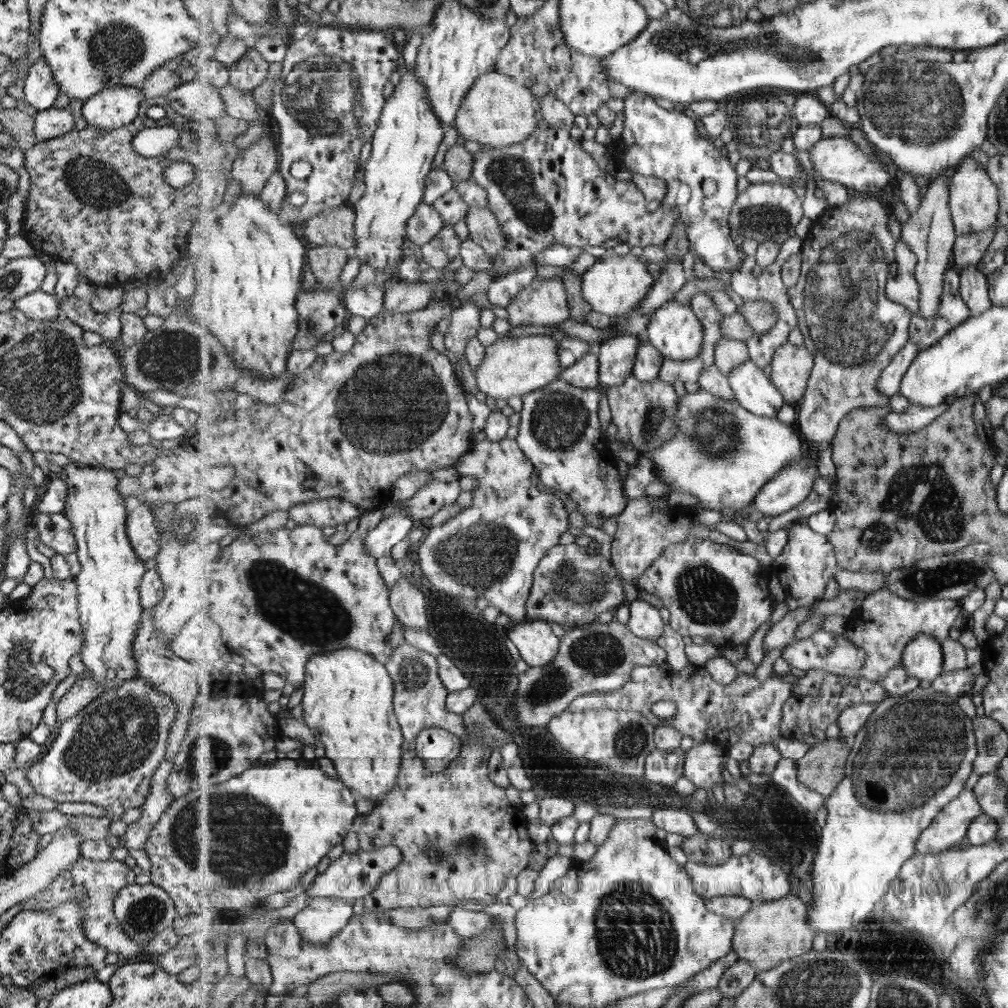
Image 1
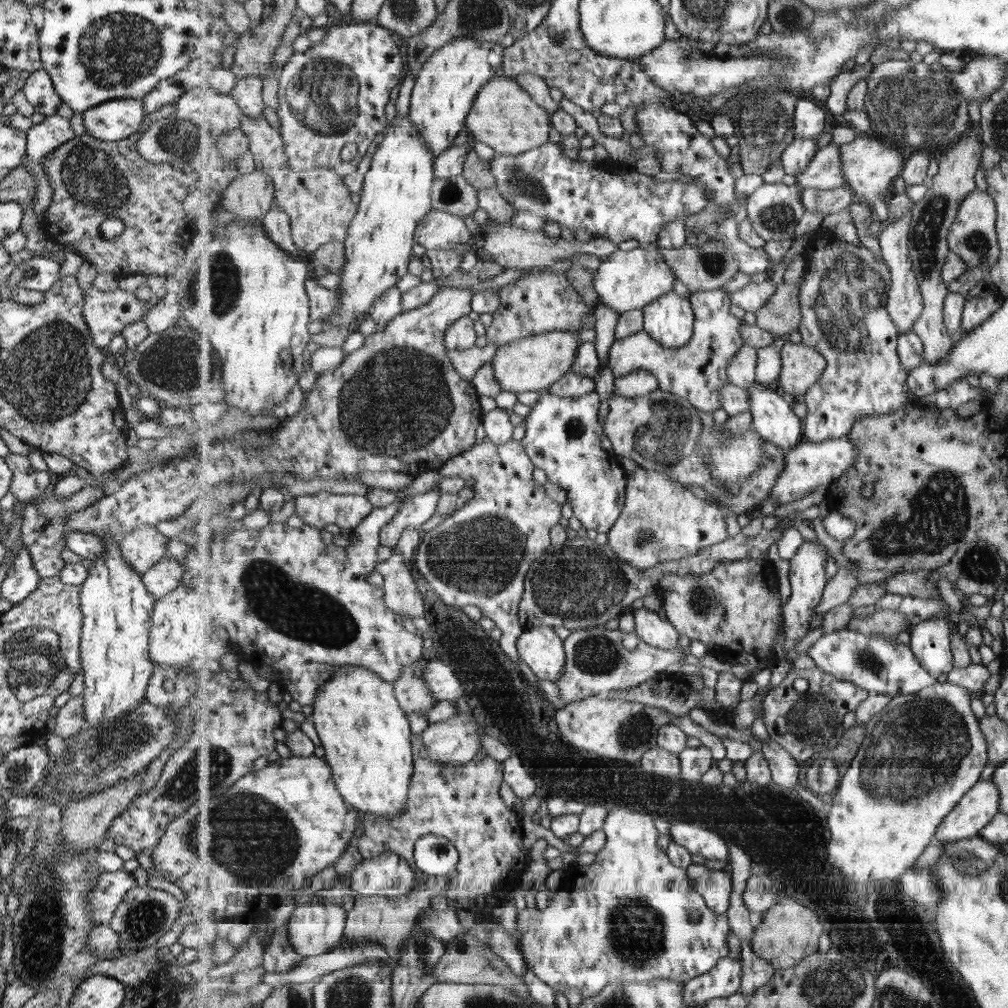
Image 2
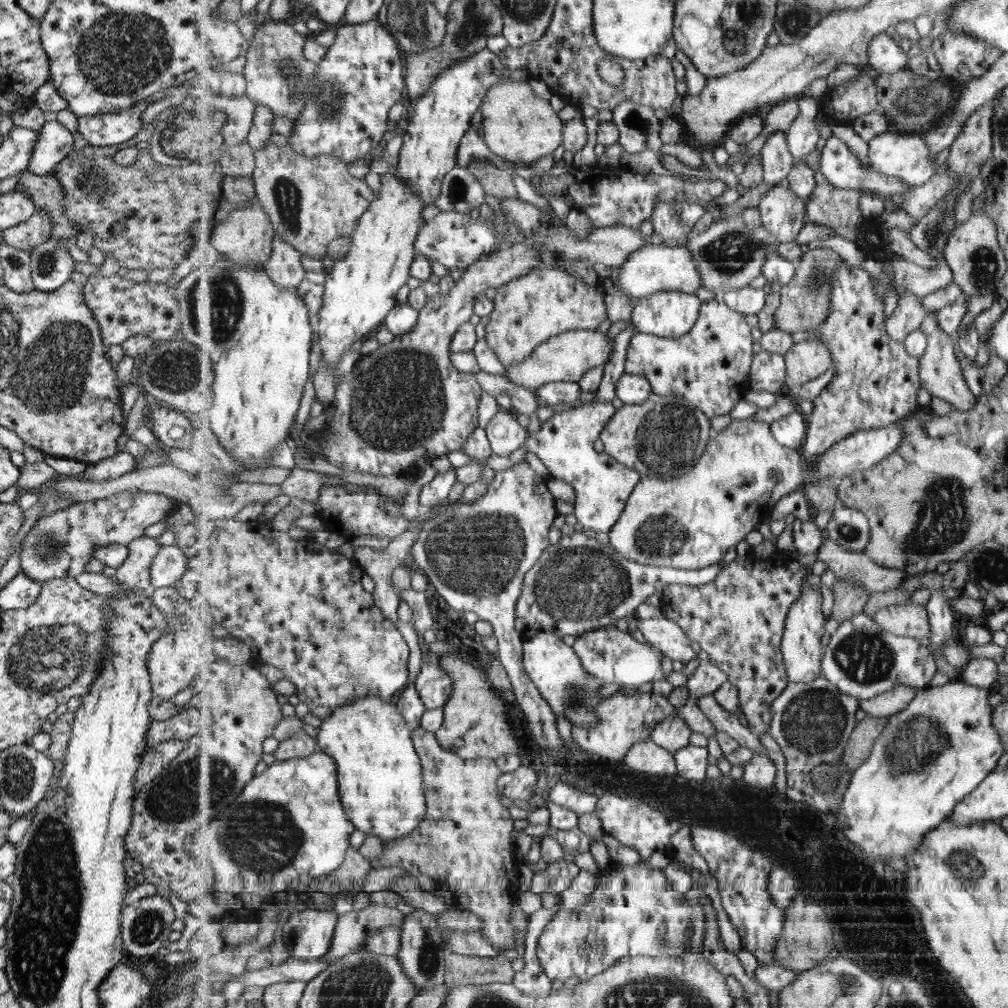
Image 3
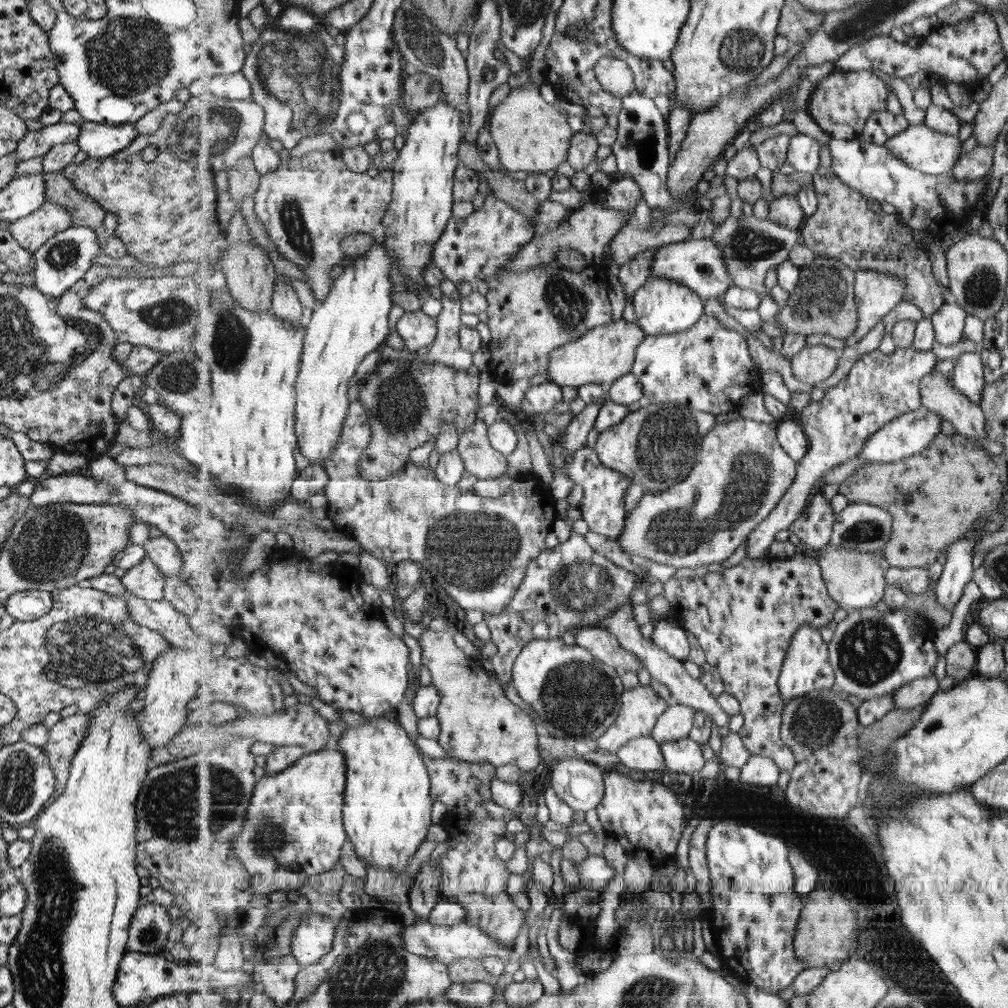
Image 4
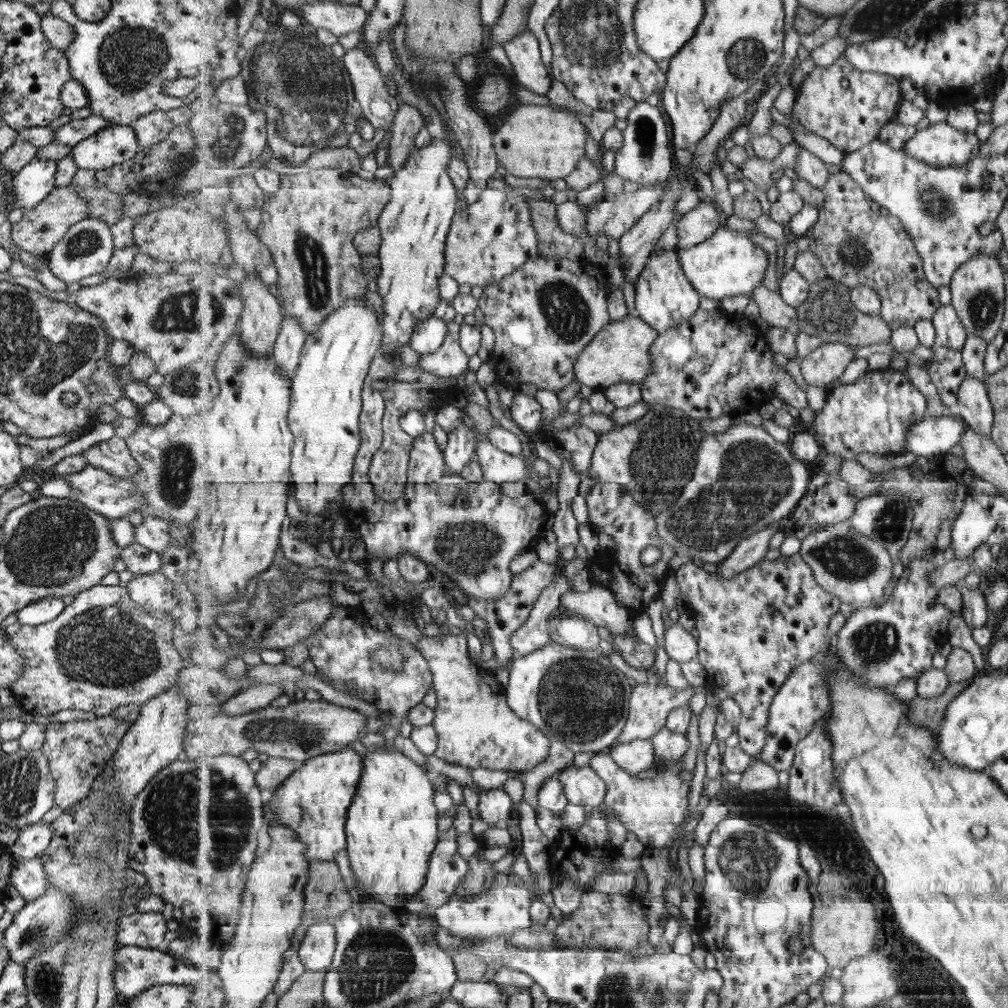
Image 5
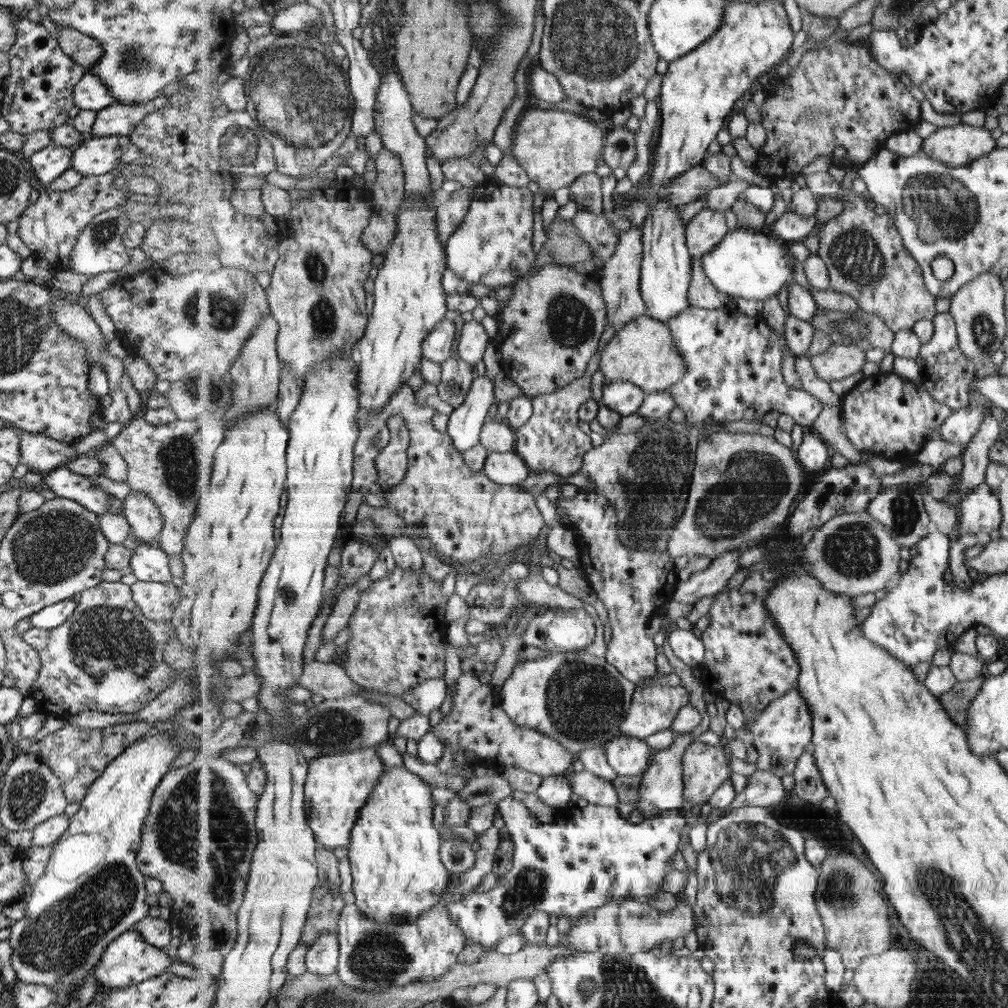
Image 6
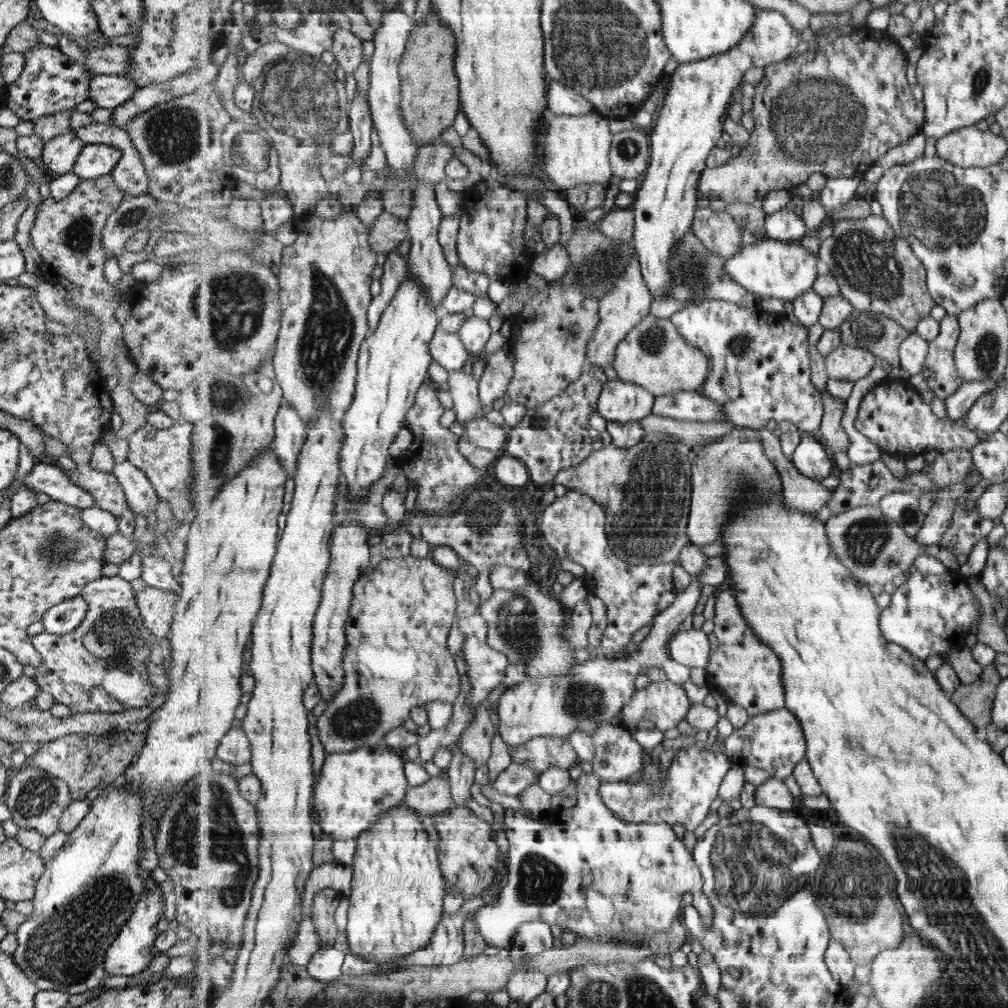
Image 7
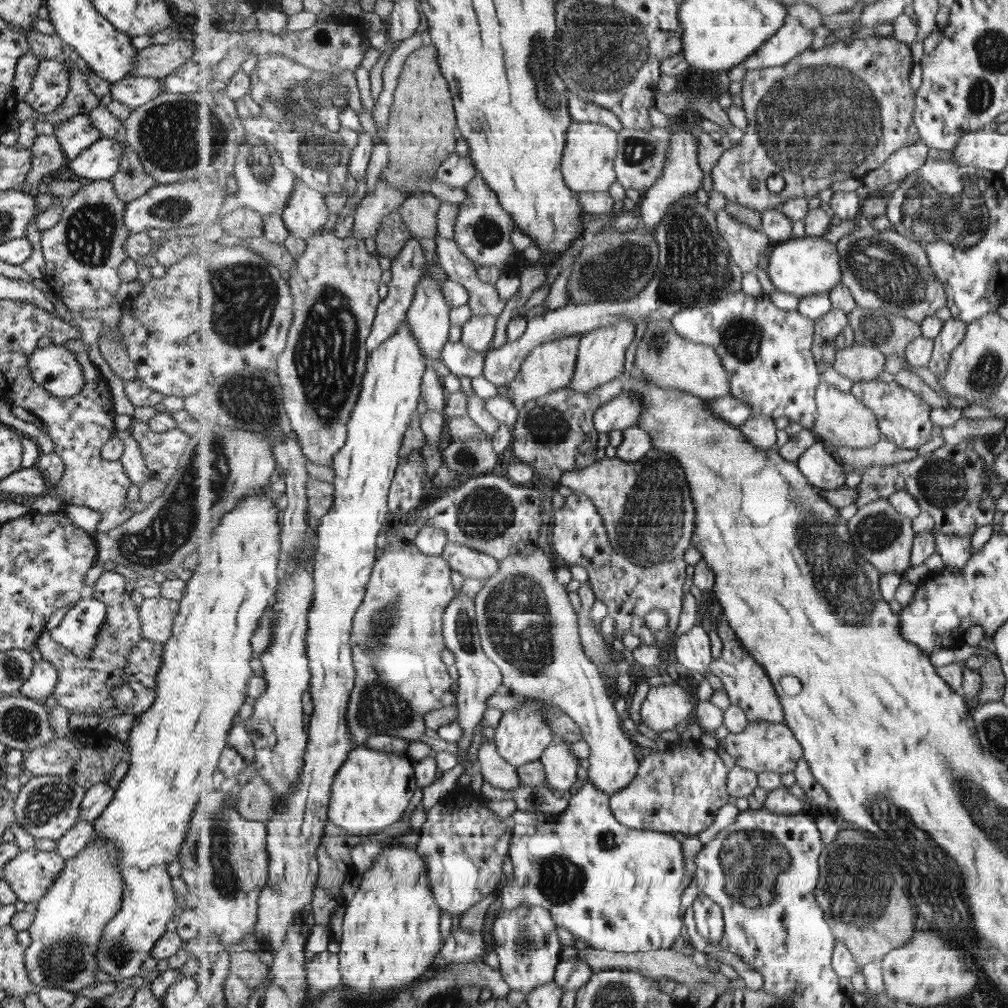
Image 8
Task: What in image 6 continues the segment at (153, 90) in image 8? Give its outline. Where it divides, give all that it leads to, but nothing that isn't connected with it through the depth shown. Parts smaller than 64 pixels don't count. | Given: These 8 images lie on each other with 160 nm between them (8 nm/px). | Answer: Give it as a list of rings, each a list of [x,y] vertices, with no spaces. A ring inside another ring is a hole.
[[[85,72],[72,88],[74,105],[81,110],[99,111],[114,103],[114,98],[101,82],[101,79],[90,72]]]

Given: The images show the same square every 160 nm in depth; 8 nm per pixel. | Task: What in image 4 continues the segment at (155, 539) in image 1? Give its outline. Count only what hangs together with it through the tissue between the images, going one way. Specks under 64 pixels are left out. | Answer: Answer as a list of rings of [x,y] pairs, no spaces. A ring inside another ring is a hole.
[[[143,558],[131,568],[128,568],[120,577],[121,584],[134,597],[148,601],[162,600],[164,578],[151,559]]]

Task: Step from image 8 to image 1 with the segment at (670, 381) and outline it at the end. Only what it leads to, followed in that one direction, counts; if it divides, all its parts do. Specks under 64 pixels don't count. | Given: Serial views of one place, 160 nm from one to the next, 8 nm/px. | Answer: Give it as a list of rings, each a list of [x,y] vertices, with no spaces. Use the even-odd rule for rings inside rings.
[[[550,336],[501,337],[495,344],[488,346],[483,362],[474,372],[480,392],[496,398],[522,397],[527,393],[546,387],[559,378],[563,366],[558,355],[559,342]]]

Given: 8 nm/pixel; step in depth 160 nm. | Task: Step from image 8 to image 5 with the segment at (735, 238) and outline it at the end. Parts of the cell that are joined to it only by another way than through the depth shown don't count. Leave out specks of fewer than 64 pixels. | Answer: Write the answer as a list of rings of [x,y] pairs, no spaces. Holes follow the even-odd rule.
[[[708,200],[700,203],[692,211],[679,220],[679,244],[680,249],[693,248],[695,245],[709,240],[724,226],[724,218],[720,208]]]

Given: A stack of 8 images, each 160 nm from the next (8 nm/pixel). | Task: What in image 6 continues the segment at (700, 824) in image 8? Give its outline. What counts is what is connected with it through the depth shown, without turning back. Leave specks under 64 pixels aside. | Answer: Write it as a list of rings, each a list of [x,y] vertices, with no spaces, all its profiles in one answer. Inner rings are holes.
[[[695,742],[683,755],[683,766],[686,784],[684,797],[691,808],[708,803],[714,792],[734,773],[726,745],[715,748]],[[585,768],[579,772],[570,770],[567,777],[574,793],[588,804],[617,808],[619,796],[617,796],[617,790],[613,787],[611,780],[597,776]]]

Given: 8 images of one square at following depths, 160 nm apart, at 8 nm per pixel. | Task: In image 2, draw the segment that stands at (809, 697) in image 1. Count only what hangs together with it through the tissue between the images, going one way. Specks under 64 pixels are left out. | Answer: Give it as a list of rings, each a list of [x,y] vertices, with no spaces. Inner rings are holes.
[[[818,667],[807,668],[807,670],[790,670],[784,680],[773,690],[770,690],[763,701],[764,708],[764,728],[766,736],[774,742],[781,744],[783,749],[787,750],[799,762],[800,766],[805,764],[805,760],[819,757],[827,750],[833,750],[835,746],[839,746],[843,740],[843,734],[847,730],[843,729],[843,718],[845,714],[856,711],[871,694],[863,688],[850,681],[838,680],[831,674],[827,674]],[[795,678],[802,678],[807,681],[808,688],[804,693],[795,690]]]

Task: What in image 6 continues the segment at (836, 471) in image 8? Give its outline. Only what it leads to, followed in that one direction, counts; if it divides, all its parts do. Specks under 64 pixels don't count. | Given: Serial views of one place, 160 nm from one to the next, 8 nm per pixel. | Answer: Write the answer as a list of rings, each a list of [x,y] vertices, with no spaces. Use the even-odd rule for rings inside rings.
[[[804,431],[802,443],[798,446],[798,458],[808,473],[819,472],[827,466],[831,457],[831,446],[816,432]]]

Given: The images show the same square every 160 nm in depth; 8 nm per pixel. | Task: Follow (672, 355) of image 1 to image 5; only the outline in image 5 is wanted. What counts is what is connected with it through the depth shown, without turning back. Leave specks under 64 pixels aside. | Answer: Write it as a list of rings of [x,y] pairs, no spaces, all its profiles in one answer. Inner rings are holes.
[[[679,250],[654,251],[645,270],[637,279],[635,286],[635,308],[638,316],[647,324],[663,333],[671,328],[679,327],[691,320],[701,309],[702,293],[691,284],[683,265],[679,261]]]

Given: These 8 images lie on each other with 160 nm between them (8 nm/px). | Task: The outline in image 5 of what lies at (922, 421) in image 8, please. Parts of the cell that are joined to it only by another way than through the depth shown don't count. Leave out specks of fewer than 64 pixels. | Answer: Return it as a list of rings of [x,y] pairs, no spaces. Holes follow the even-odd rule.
[[[907,365],[902,370],[887,367],[883,370],[869,371],[852,383],[840,384],[829,390],[825,406],[815,412],[814,433],[827,454],[842,456],[844,460],[853,459],[861,452],[873,454],[901,453],[906,450],[906,434],[910,426],[927,416],[930,401],[912,380]]]

